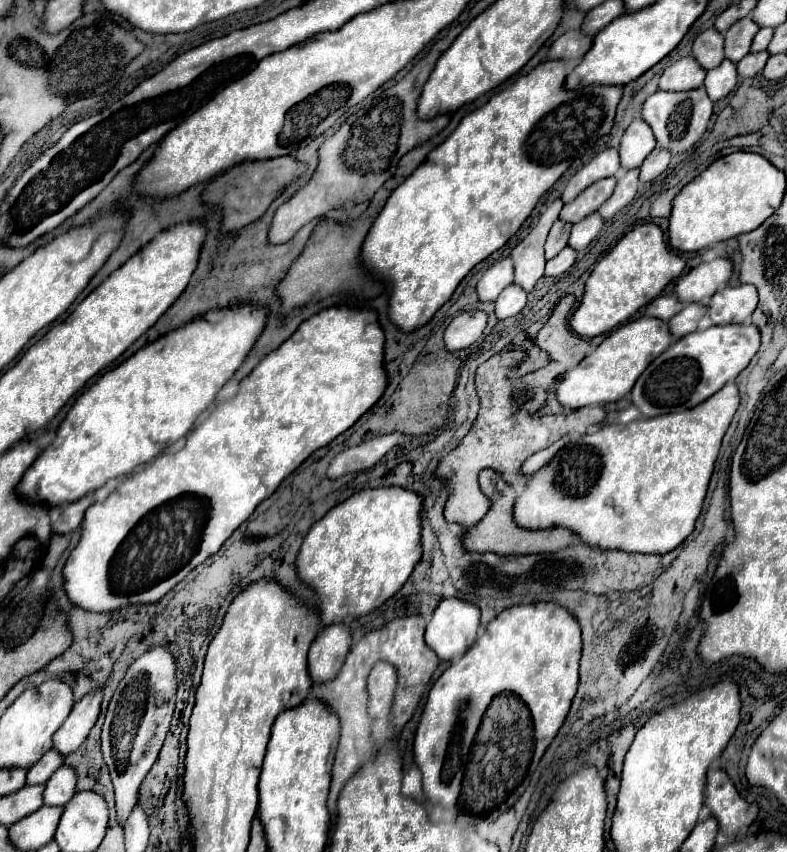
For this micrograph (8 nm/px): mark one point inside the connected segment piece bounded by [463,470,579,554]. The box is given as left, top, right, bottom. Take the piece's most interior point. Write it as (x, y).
(497, 532)

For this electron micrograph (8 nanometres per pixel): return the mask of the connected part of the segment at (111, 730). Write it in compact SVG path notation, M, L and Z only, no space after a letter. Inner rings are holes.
M159 646L145 652L129 666L123 682L117 686L109 702L103 722L101 750L115 786L115 808L119 826L125 824L127 816L137 804L139 786L159 756L175 710L175 692L175 660L165 648Z

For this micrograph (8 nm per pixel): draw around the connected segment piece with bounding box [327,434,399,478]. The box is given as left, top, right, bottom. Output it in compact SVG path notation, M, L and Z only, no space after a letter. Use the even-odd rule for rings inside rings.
M387 434L365 440L359 446L347 448L345 452L337 454L335 460L331 462L331 466L327 468L327 478L339 478L349 472L373 468L397 442L399 442L399 434Z

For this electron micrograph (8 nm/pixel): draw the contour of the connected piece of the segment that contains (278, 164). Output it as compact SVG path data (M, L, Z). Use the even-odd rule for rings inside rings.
M281 156L265 162L245 162L229 170L223 180L215 180L205 190L203 200L211 204L221 204L225 208L223 218L223 232L235 232L245 224L255 222L263 216L269 204L283 192L283 188L303 172L303 164L295 162L291 156Z

